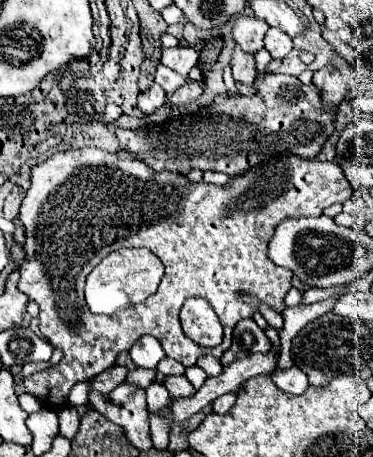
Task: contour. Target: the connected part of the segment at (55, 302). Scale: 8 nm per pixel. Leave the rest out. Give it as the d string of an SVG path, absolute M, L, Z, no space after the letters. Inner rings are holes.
M77 148L67 152L57 152L49 160L31 168L31 186L21 202L21 222L25 226L25 260L19 268L21 282L19 290L25 292L33 302L39 304L39 328L41 336L63 352L63 360L39 372L39 376L23 378L25 392L43 402L43 408L61 410L67 406L69 390L81 382L91 380L93 376L113 368L117 356L145 334L155 336L165 354L185 368L195 366L199 356L211 354L221 358L221 354L231 346L231 334L239 320L251 318L253 308L235 298L235 292L249 292L269 304L273 310L283 312L283 298L291 290L291 270L279 268L267 256L267 242L271 240L277 224L283 218L301 218L301 216L319 216L323 210L335 202L345 202L351 196L351 184L341 172L339 164L303 160L297 156L285 156L273 164L261 164L239 178L229 180L225 186L211 184L191 184L185 176L175 172L153 172L143 162L127 156L125 152L103 152L99 148ZM121 248L149 248L165 266L165 274L159 282L159 290L141 304L135 304L111 316L95 316L87 310L83 298L83 282L87 274L103 260L105 254L111 254ZM187 298L205 298L213 306L215 314L223 324L223 344L217 348L203 348L187 338L179 324L179 308Z

